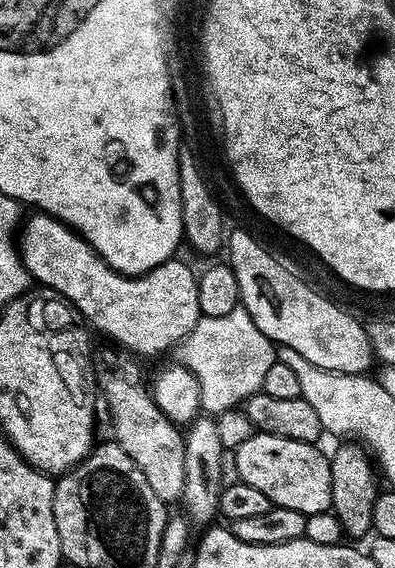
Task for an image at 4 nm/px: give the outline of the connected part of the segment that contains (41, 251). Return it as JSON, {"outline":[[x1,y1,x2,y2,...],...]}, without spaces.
{"outline":[[31,213,28,219,26,216,22,220,17,231,17,250,28,276,34,282,36,279,37,282,44,283,48,292,66,299,92,328,95,326,101,334,108,335,112,344,136,356,159,355,170,347,178,348,200,319,197,305,199,281,196,272,191,272,179,257,168,259,144,275,122,275,120,271,114,271,74,229,66,227,53,216,42,213]]}

